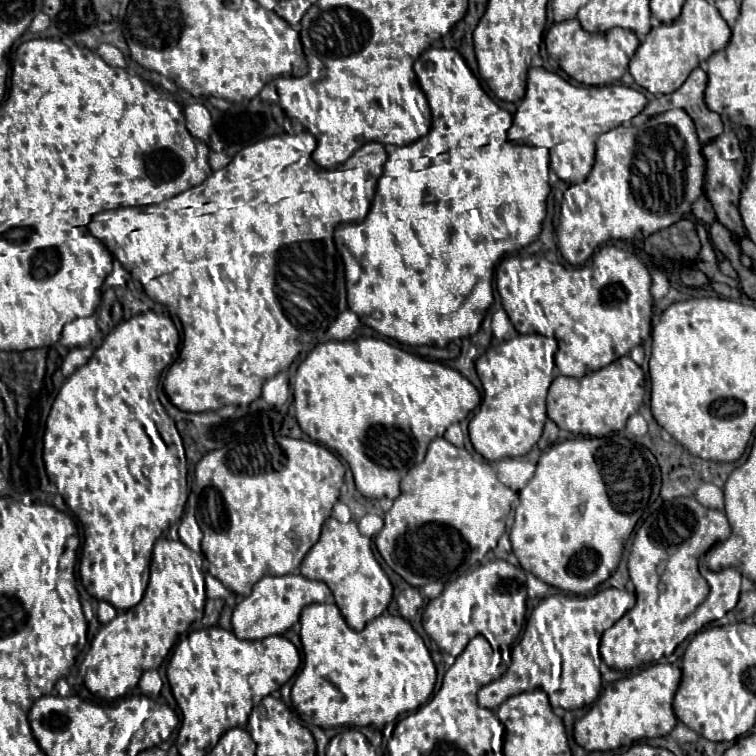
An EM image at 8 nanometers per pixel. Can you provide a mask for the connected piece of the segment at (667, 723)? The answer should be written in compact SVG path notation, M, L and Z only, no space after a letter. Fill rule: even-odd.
M653 664L635 676L609 684L593 708L575 722L575 742L585 750L617 750L643 738L667 736L677 724L673 714L673 696L679 682L681 670L677 666Z

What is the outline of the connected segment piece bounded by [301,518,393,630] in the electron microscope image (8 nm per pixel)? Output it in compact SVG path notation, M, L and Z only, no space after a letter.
M327 518L321 528L321 538L301 562L301 574L329 586L339 612L353 630L363 630L367 622L381 616L393 596L391 582L373 556L371 540L359 532L355 520L343 524L335 518Z

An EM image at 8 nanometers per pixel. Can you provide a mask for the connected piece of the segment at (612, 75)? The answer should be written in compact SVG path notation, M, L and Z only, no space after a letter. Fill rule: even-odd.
M577 18L553 24L545 34L545 46L549 56L557 60L559 66L575 82L585 86L603 86L617 82L627 70L627 64L639 44L634 32L620 27L612 28L604 34L585 32Z

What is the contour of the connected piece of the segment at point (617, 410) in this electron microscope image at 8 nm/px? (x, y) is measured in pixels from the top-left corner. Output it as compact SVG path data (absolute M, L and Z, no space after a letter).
M617 358L609 366L585 374L583 378L557 376L549 388L547 396L547 416L563 430L581 436L607 436L625 428L625 422L635 414L643 402L645 394L645 374L629 358Z

